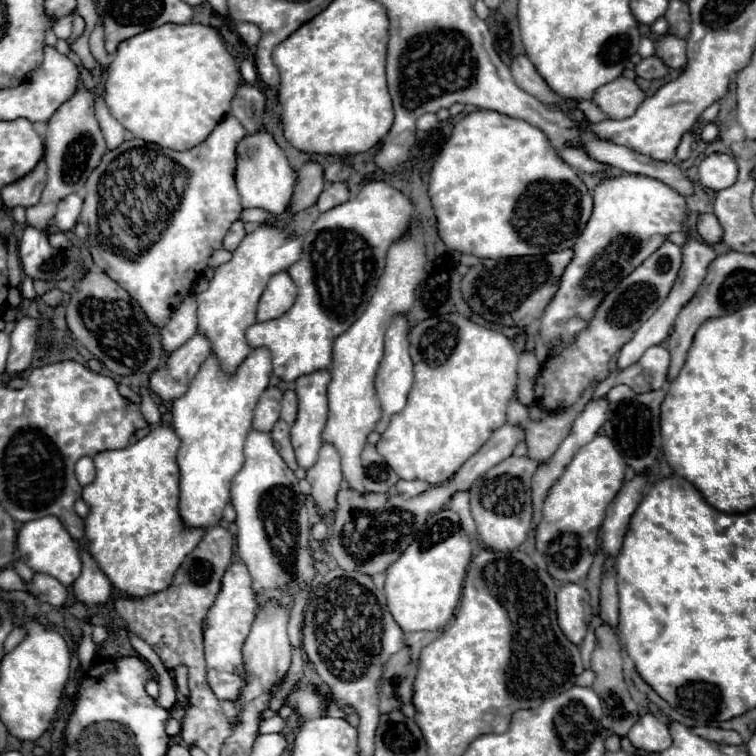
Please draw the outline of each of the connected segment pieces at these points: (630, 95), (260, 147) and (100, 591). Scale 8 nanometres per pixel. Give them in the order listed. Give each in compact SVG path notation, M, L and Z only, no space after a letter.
M617 78L605 86L601 86L593 98L593 102L611 118L623 120L635 114L639 104L645 100L645 92L627 78Z
M259 132L255 136L245 136L237 146L237 190L243 208L261 208L279 216L289 206L293 196L295 170L291 170L283 150L275 144L273 136Z
M81 548L81 560L83 560L83 572L73 584L73 596L89 606L97 606L97 608L107 606L113 596L111 582L83 548Z

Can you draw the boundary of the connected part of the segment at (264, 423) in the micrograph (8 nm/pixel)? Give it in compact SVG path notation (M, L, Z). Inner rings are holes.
M267 388L265 394L259 398L257 408L255 408L255 418L253 418L253 430L259 432L271 432L275 422L279 420L279 402L281 402L281 392L279 388Z

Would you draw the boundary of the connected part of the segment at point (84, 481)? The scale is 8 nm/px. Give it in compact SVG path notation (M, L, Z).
M81 458L75 466L75 474L77 474L77 480L81 486L87 486L93 482L95 478L95 466L93 466L93 460L91 458Z

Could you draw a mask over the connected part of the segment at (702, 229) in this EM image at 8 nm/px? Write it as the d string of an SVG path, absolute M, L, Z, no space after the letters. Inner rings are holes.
M699 214L697 232L699 232L699 236L701 236L707 244L715 244L715 242L719 242L721 236L723 236L721 224L717 222L717 216L715 216L715 214Z

